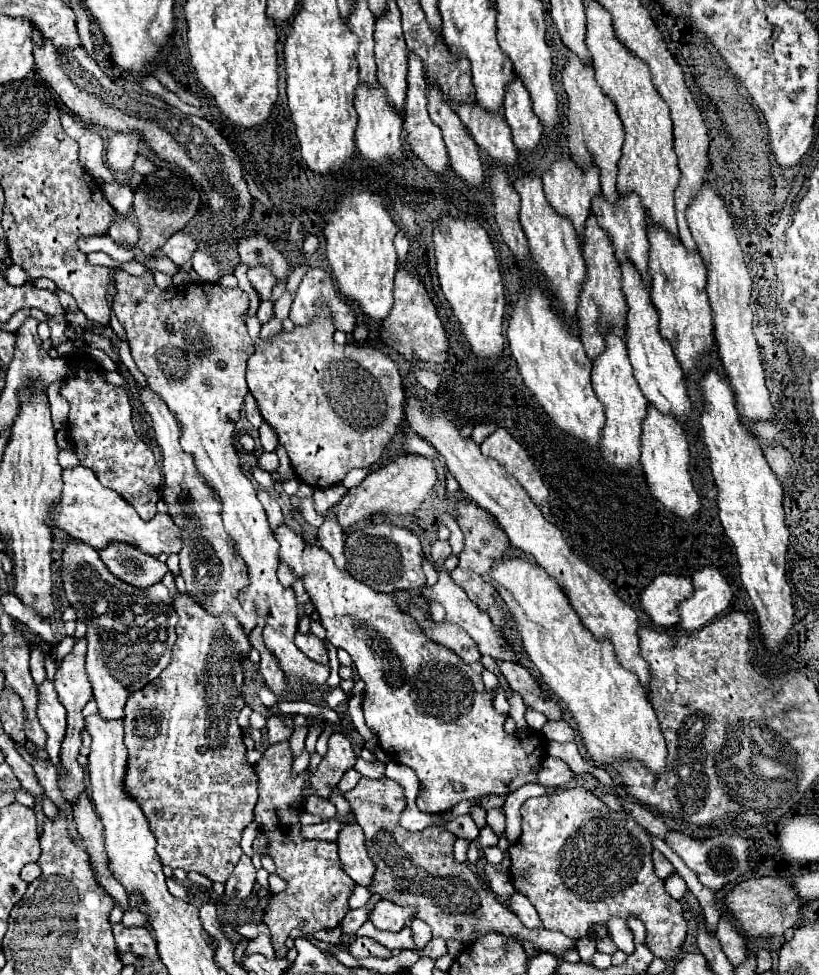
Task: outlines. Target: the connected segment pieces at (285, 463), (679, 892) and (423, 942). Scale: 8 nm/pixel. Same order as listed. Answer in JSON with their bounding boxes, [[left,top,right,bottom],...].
[[277,446,297,482],[665,873,687,900],[411,920,433,948]]

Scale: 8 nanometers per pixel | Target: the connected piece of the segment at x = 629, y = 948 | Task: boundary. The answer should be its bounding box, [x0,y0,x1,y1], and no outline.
[607,917,635,955]

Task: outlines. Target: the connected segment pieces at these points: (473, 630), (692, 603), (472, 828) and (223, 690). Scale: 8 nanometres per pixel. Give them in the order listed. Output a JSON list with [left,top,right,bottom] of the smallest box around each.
[[423,572,519,662],[679,568,733,632],[445,816,479,840],[125,594,257,882]]

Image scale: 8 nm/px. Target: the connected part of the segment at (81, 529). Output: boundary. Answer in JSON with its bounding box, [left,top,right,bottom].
[51,466,183,558]

